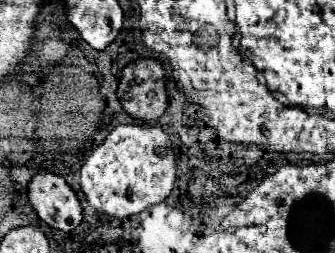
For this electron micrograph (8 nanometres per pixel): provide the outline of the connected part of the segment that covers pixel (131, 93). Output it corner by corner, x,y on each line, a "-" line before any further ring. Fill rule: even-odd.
148,57
126,65
118,85
118,99
132,117
156,121
168,107
166,73
162,63

